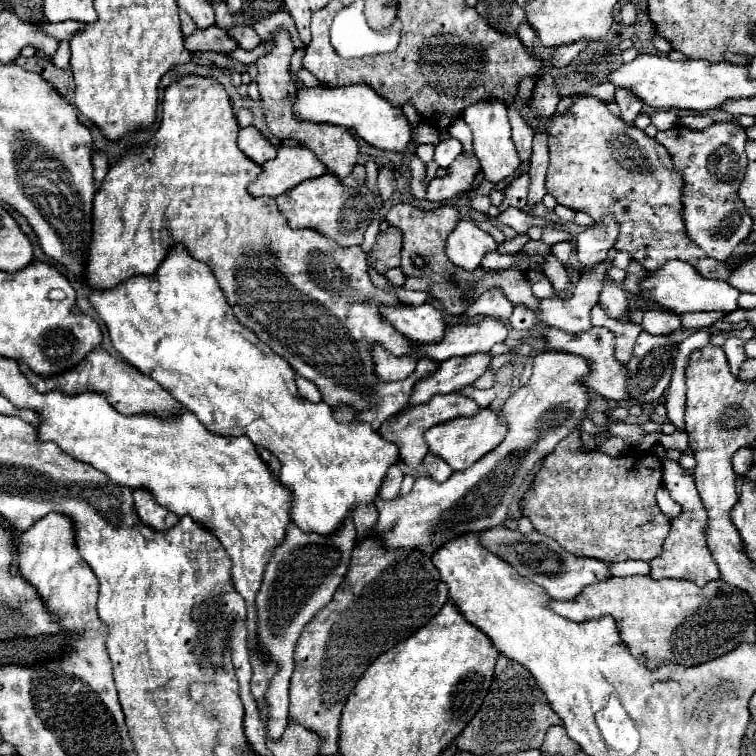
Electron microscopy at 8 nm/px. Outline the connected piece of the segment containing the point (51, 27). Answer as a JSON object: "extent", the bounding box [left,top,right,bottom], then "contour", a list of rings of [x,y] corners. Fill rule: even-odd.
{"extent":[40,22,82,40],"contour":[[[44,22],[44,28],[40,28],[46,36],[52,36],[56,40],[70,40],[76,32],[80,32],[82,24],[80,22],[60,22],[60,24],[50,24],[50,22]]]}

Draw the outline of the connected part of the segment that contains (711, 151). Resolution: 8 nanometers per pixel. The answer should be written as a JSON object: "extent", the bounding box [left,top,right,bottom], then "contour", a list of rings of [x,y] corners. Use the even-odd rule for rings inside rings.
{"extent":[656,122,752,262],"contour":[[[716,122],[700,132],[674,126],[656,134],[656,142],[668,150],[684,182],[682,206],[686,236],[718,262],[728,262],[734,248],[752,232],[752,218],[738,198],[738,188],[746,172],[746,140],[746,130],[732,122]]]}

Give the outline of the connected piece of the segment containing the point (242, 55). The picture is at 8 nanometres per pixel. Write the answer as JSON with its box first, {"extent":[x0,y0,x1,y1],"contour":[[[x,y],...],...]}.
{"extent":[226,48,260,64],"contour":[[[236,48],[234,52],[230,52],[230,54],[226,54],[226,56],[230,56],[230,58],[238,60],[238,62],[250,64],[250,62],[256,62],[256,60],[260,58],[260,52],[258,52],[258,48],[254,48],[252,52],[248,52],[248,50],[242,50],[242,48]]]}

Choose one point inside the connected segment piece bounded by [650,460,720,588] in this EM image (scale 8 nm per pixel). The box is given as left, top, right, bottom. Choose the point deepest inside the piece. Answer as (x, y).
(685, 554)

